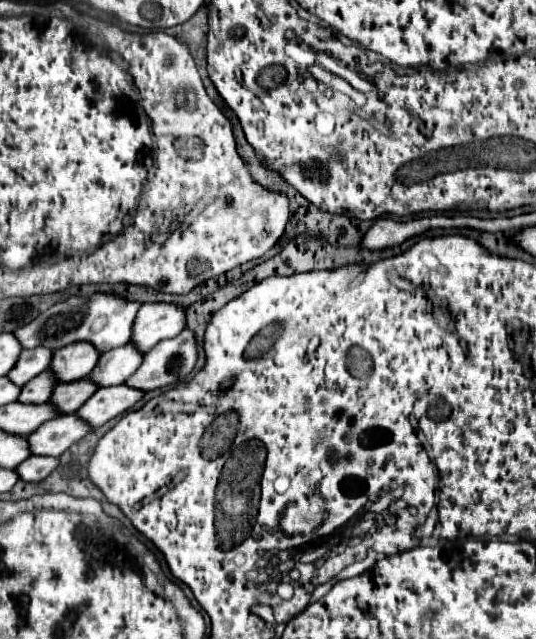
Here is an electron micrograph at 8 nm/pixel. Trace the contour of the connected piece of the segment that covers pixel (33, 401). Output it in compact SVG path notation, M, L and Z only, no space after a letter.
M44 371L40 373L38 377L30 379L20 395L18 395L18 401L20 403L28 403L28 405L40 405L40 403L46 403L50 399L50 393L54 389L54 377L50 377L50 371Z

